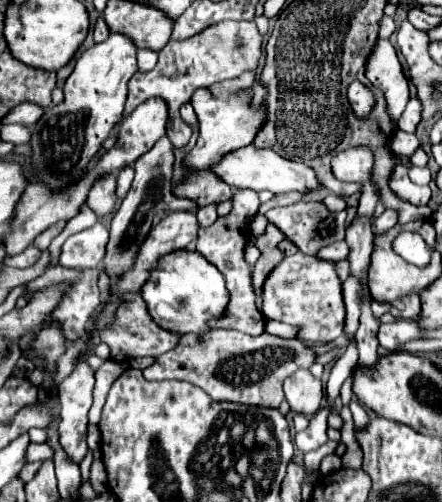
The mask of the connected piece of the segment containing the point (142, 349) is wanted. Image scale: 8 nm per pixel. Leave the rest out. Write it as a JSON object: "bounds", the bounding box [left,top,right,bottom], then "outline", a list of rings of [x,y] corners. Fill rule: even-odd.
{"bounds":[100,295,180,363],"outline":[[[126,295],[124,303],[120,305],[120,309],[116,313],[116,321],[100,333],[100,339],[110,345],[110,351],[112,351],[110,359],[124,363],[134,357],[146,357],[146,355],[158,357],[162,353],[174,349],[174,345],[178,343],[180,337],[178,337],[178,333],[170,333],[170,331],[164,331],[158,325],[154,325],[154,319],[150,317],[146,303],[140,295]]]}

